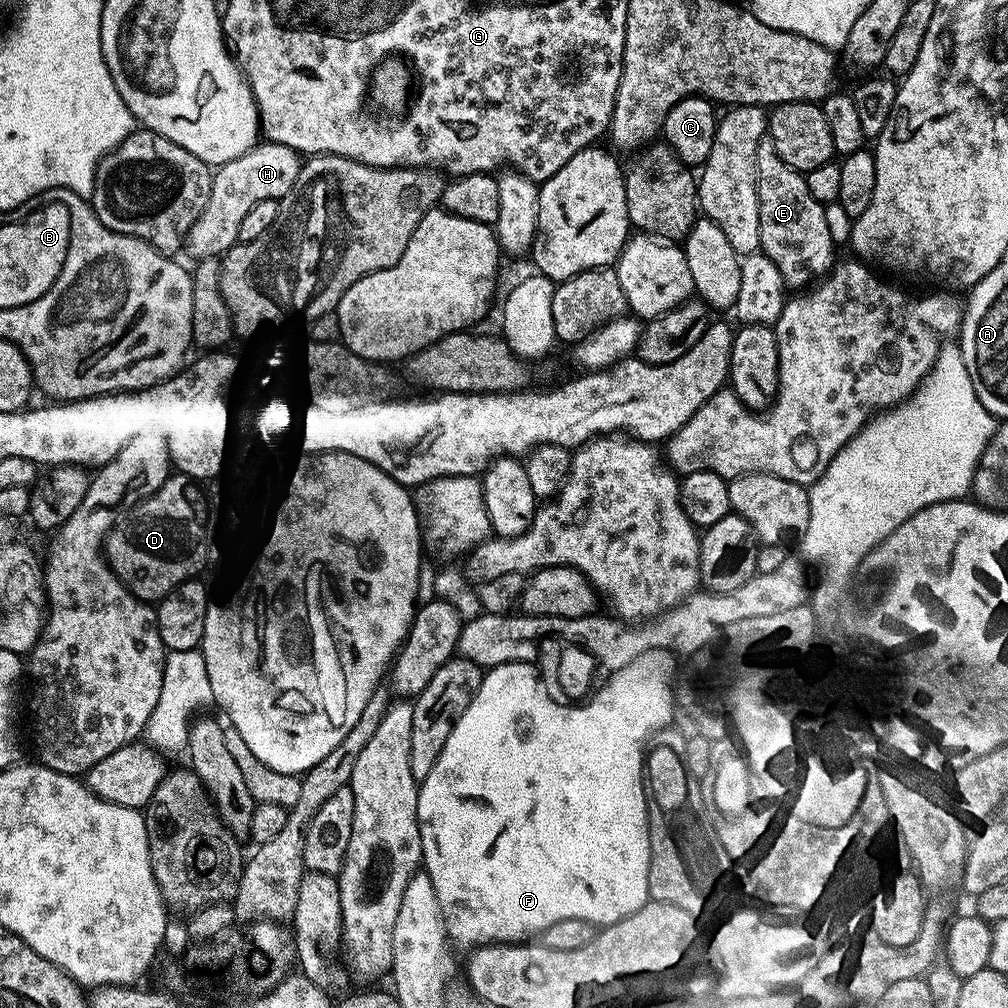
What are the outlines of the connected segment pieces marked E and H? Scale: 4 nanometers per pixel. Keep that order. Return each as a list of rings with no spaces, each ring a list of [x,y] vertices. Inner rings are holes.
[[[764,135],[762,142],[758,142],[756,155],[756,193],[758,194],[758,234],[760,235],[759,251],[765,252],[778,266],[785,285],[792,290],[804,290],[813,282],[828,275],[837,263],[838,245],[830,238],[830,226],[826,226],[825,205],[819,204],[810,194],[810,186],[804,181],[805,173],[794,170],[778,158],[778,150],[774,150],[774,142],[768,135]]]
[[[260,142],[257,143],[255,148],[251,148],[249,152],[243,152],[238,158],[219,165],[212,177],[210,198],[206,202],[202,214],[198,214],[198,218],[190,226],[186,237],[186,252],[188,248],[189,254],[192,255],[191,259],[193,261],[210,260],[223,257],[224,253],[229,252],[238,242],[238,229],[242,218],[246,218],[246,213],[257,202],[266,202],[267,200],[279,202],[283,200],[284,195],[292,189],[294,182],[298,178],[301,163],[301,153],[294,151],[290,146]]]

